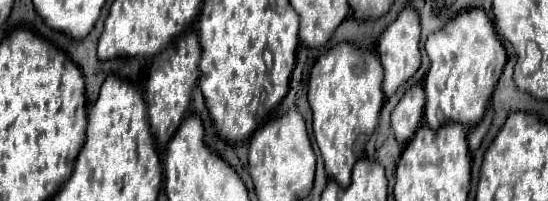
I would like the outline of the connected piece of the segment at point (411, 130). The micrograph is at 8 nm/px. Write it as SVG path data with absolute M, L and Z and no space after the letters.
M418 83L404 93L404 97L400 99L398 107L392 113L392 129L398 143L406 145L414 137L416 129L422 123L422 115L424 115L424 89Z

